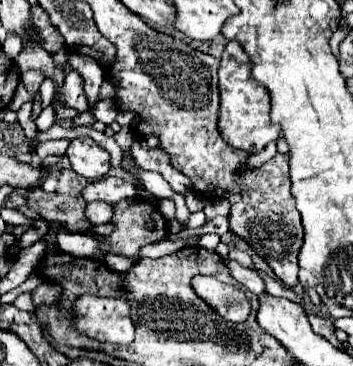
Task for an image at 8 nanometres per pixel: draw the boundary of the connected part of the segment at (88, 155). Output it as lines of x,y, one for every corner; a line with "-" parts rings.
89,136
71,140
65,154
67,154
73,170
85,178
91,178
91,180
105,176
111,168
109,154

